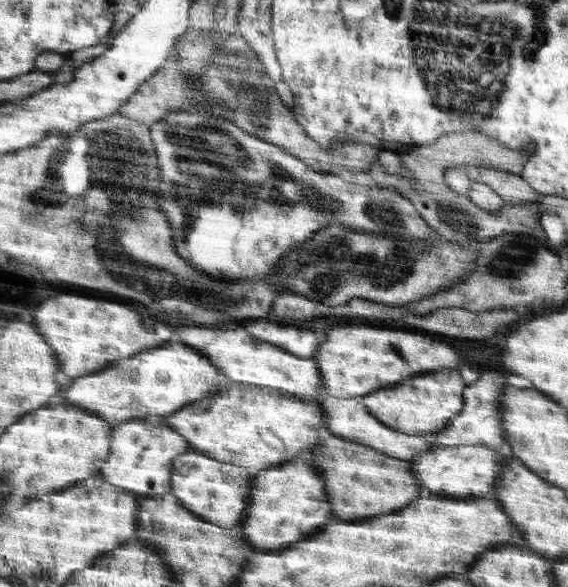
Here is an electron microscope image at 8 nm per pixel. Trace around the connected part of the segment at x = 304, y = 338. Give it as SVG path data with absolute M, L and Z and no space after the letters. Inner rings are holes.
M249 322L243 329L303 358L311 357L321 342L321 338L311 330L275 326L269 322Z

